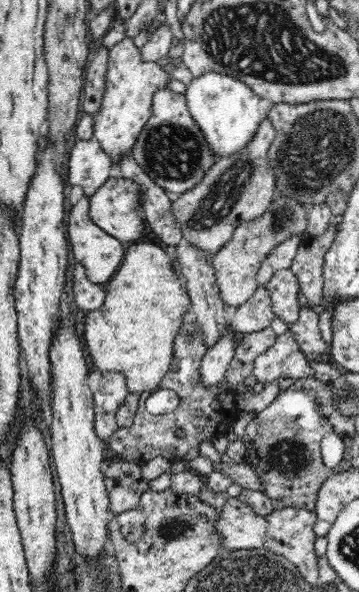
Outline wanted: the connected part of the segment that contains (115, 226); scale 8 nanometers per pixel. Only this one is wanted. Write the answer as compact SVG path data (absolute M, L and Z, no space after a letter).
M108 178L107 183L100 187L94 195L90 197L89 203L89 217L108 235L119 239L125 244L134 243L134 241L142 237L144 233L144 225L146 220L142 220L136 214L138 205L142 203L142 194L140 194L140 186L132 182L132 179L122 178Z

